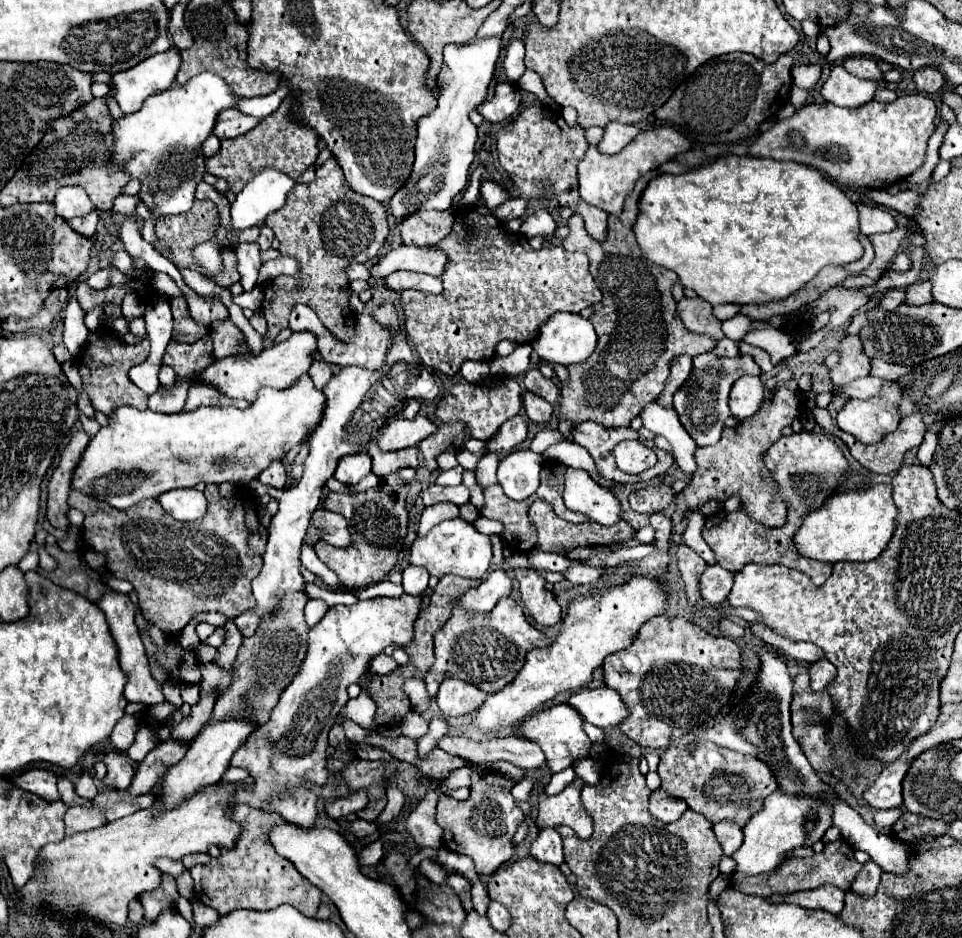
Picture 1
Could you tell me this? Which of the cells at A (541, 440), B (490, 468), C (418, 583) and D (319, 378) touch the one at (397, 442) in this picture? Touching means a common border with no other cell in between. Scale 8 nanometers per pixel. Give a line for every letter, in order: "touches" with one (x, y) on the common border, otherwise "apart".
A: apart
B: apart
C: apart
D: apart

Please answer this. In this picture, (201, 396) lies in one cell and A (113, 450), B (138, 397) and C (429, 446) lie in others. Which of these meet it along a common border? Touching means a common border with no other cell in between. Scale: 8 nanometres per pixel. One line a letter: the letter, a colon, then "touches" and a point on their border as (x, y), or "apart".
A: touches (217, 406)
B: apart
C: apart

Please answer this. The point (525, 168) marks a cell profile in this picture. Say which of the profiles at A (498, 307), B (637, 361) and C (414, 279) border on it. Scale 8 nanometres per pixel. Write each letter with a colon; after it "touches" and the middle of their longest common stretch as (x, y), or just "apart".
A: touches (486, 216)
B: touches (587, 231)
C: apart

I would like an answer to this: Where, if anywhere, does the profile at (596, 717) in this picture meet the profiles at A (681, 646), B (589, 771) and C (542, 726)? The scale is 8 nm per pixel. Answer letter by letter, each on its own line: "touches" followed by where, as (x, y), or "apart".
A: touches (623, 701)
B: apart
C: touches (577, 709)

